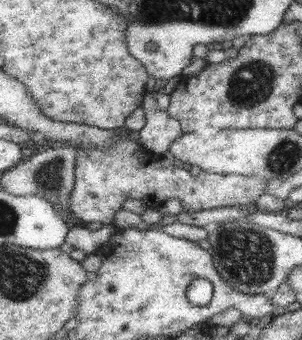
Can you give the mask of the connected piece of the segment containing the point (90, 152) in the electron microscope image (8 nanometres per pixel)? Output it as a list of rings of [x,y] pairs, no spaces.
[[[123,137],[109,151],[94,146],[79,148],[75,164],[76,187],[71,195],[73,213],[84,223],[114,225],[116,214],[126,198],[139,198],[147,207],[159,205],[175,198],[186,213],[221,207],[254,204],[265,194],[267,180],[260,176],[223,175],[201,171],[193,177],[189,170],[169,165],[161,167],[160,156],[147,152],[139,141]]]

